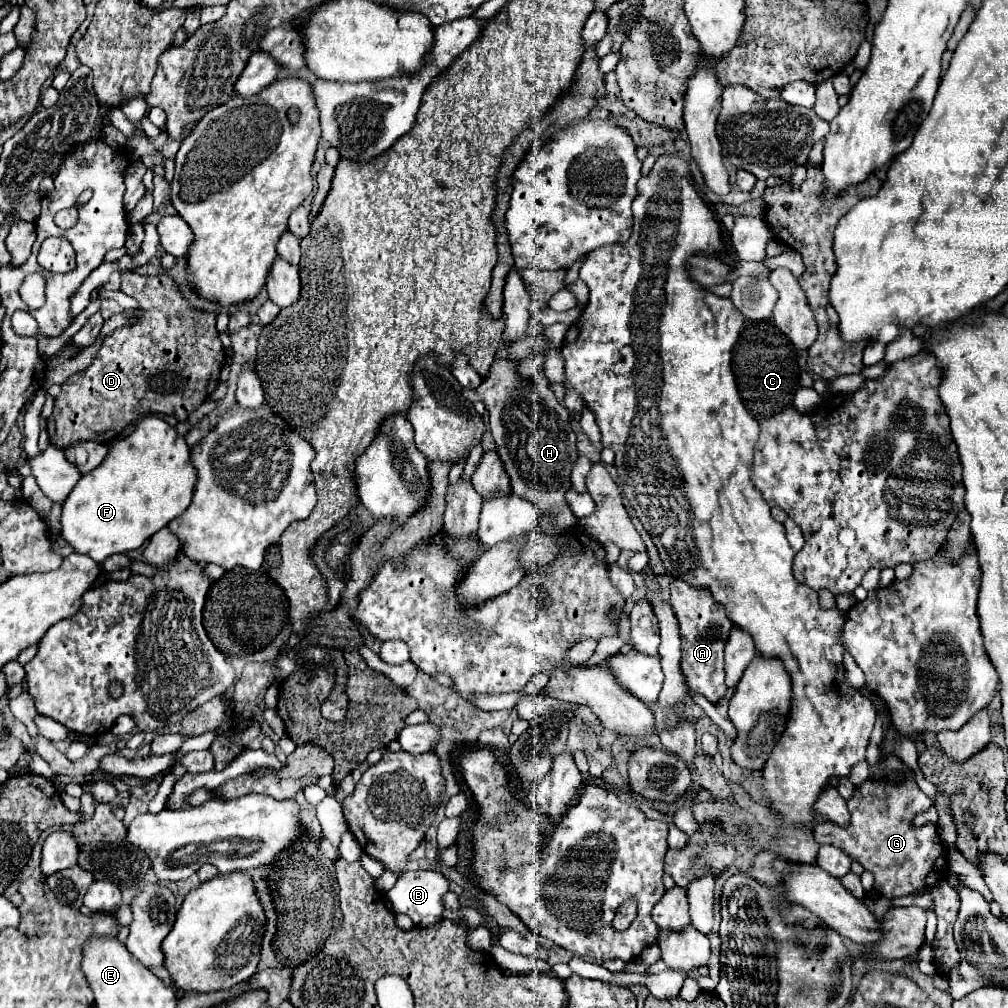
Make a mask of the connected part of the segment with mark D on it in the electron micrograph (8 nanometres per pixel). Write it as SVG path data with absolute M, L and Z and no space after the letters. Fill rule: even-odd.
M124 271L122 293L130 295L140 303L142 315L134 325L112 331L104 339L96 361L86 371L80 371L62 383L62 391L54 399L54 411L48 417L46 427L50 443L54 447L64 449L76 441L108 443L116 439L130 423L148 413L172 415L174 419L186 423L188 417L218 387L220 371L224 367L224 345L216 331L216 313L194 309L190 301L180 293L178 283L168 275L144 277L134 271Z

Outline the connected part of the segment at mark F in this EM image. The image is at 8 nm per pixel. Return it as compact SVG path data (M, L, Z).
M156 415L144 417L130 437L120 439L120 443L114 441L108 457L96 469L82 475L72 493L66 497L60 515L60 535L68 545L74 547L76 553L88 555L96 563L102 563L114 553L134 551L156 531L166 527L174 517L184 513L192 499L194 479L196 471L190 463L190 451L184 437L180 437L164 419Z

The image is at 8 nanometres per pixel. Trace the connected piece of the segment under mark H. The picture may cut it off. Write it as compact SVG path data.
M496 359L488 377L478 387L476 401L482 401L488 409L496 453L510 477L512 493L532 501L538 511L550 513L556 529L564 533L578 523L566 499L566 491L572 485L570 473L578 459L576 433L570 427L570 413L550 389L544 369L536 371L534 379L524 379L518 367L518 361Z

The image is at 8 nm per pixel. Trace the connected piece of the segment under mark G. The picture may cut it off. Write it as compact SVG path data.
M866 779L860 787L856 787L854 795L846 801L850 811L850 825L840 827L832 821L822 821L814 827L814 839L818 845L834 845L840 851L844 851L852 861L858 861L866 871L874 875L874 889L888 897L904 897L908 893L920 893L928 887L934 887L940 879L940 873L946 869L946 851L940 843L940 837L936 833L936 825L926 823L922 827L912 827L912 819L918 813L924 813L930 809L932 799L926 797L916 783L891 783L886 780Z

